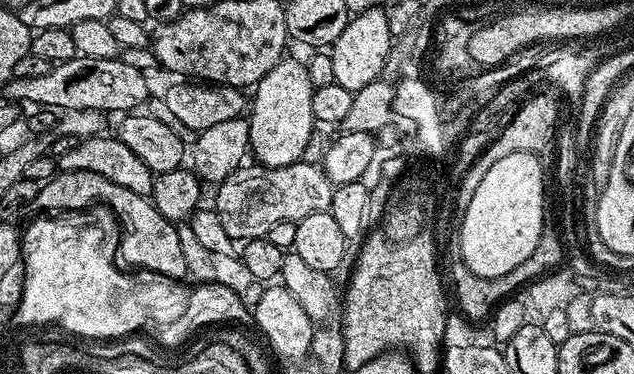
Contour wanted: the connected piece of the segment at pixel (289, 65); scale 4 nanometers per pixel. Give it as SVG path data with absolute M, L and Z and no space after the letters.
M283 58L255 86L253 109L247 112L249 121L249 152L258 165L282 168L298 163L304 147L315 133L315 121L311 114L313 83L309 69L297 60Z

